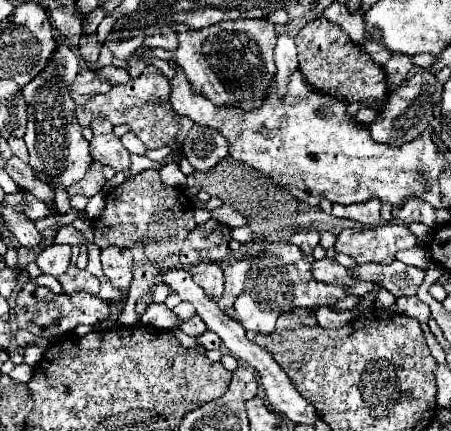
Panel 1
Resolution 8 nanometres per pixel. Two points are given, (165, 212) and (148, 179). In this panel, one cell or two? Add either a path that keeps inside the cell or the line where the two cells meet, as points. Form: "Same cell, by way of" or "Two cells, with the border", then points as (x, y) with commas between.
Same cell, by way of (164, 213)

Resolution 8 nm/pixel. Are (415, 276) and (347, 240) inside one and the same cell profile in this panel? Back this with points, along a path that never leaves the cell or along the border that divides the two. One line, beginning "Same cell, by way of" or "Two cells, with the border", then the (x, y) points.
Two cells, with the border (358, 263), (390, 264), (391, 262), (394, 262), (396, 259)

